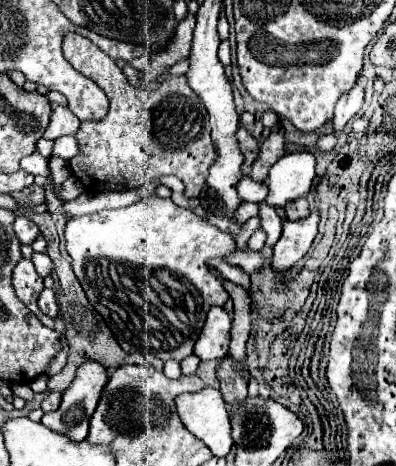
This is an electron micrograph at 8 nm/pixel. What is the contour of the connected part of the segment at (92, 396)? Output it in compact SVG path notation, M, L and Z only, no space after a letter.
M84 362L78 372L76 378L72 382L72 386L62 394L62 404L56 412L48 412L42 416L42 424L58 434L66 434L70 440L74 442L82 442L88 436L88 424L90 424L90 416L98 404L100 392L106 384L106 370L96 364L96 362Z

